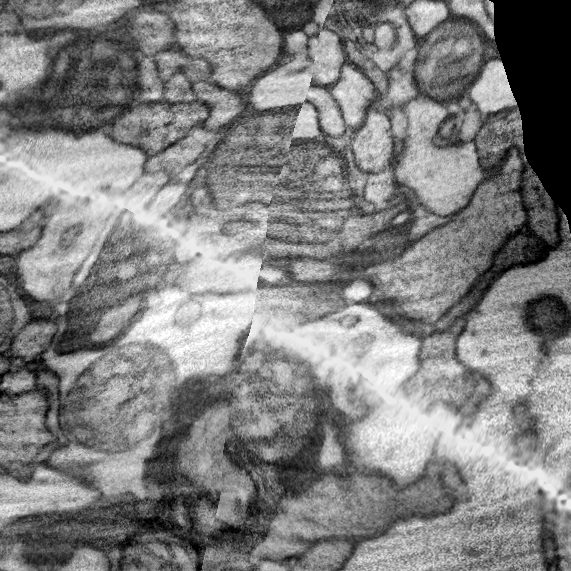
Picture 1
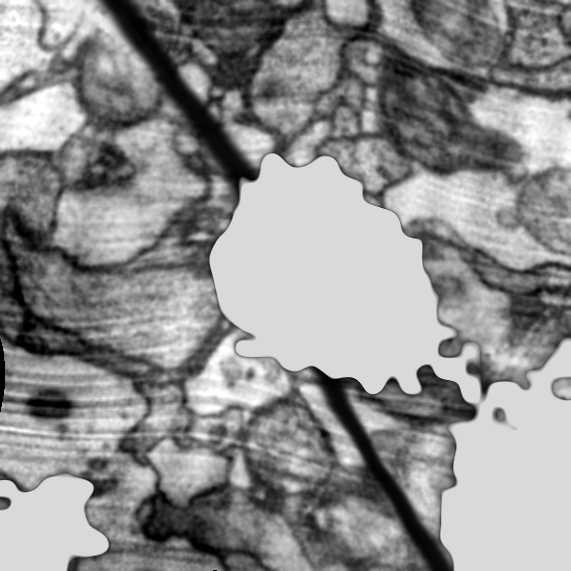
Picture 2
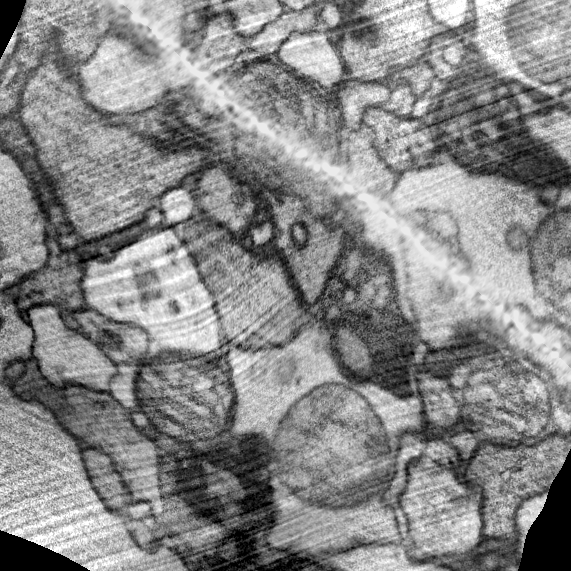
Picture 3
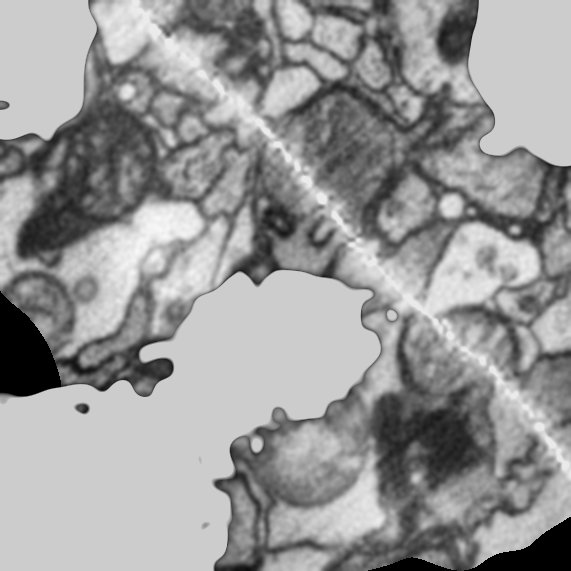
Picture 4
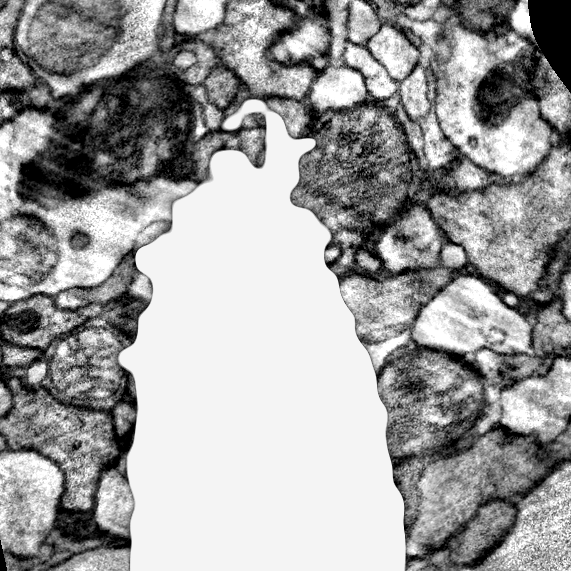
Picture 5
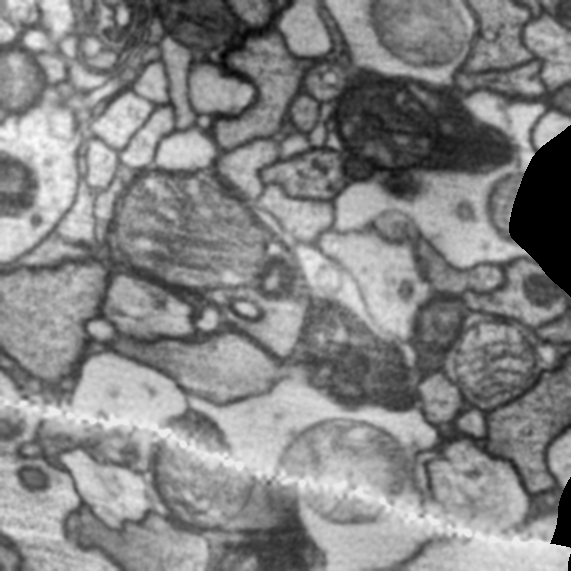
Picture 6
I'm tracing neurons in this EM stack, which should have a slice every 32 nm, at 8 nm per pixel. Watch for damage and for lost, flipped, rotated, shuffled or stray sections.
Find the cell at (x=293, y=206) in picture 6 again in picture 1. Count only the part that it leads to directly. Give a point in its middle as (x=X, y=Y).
(x=178, y=156)

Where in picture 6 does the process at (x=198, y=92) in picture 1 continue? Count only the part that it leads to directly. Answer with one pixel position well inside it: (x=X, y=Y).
(x=243, y=166)

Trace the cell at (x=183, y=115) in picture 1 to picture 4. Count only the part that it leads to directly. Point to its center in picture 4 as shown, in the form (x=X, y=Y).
(x=187, y=173)

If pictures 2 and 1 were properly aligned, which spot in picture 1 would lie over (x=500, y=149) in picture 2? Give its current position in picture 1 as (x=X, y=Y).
(x=14, y=108)

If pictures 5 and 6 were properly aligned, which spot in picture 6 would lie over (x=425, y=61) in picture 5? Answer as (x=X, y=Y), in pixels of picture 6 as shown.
(x=86, y=133)

